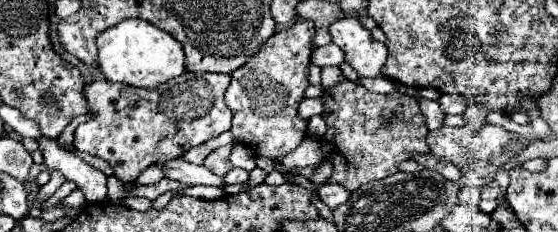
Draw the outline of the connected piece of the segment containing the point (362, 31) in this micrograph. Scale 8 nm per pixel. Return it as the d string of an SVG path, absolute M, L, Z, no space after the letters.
M344 17L330 25L332 41L346 53L350 63L360 77L378 77L386 63L386 45L378 43L366 27L354 17Z

